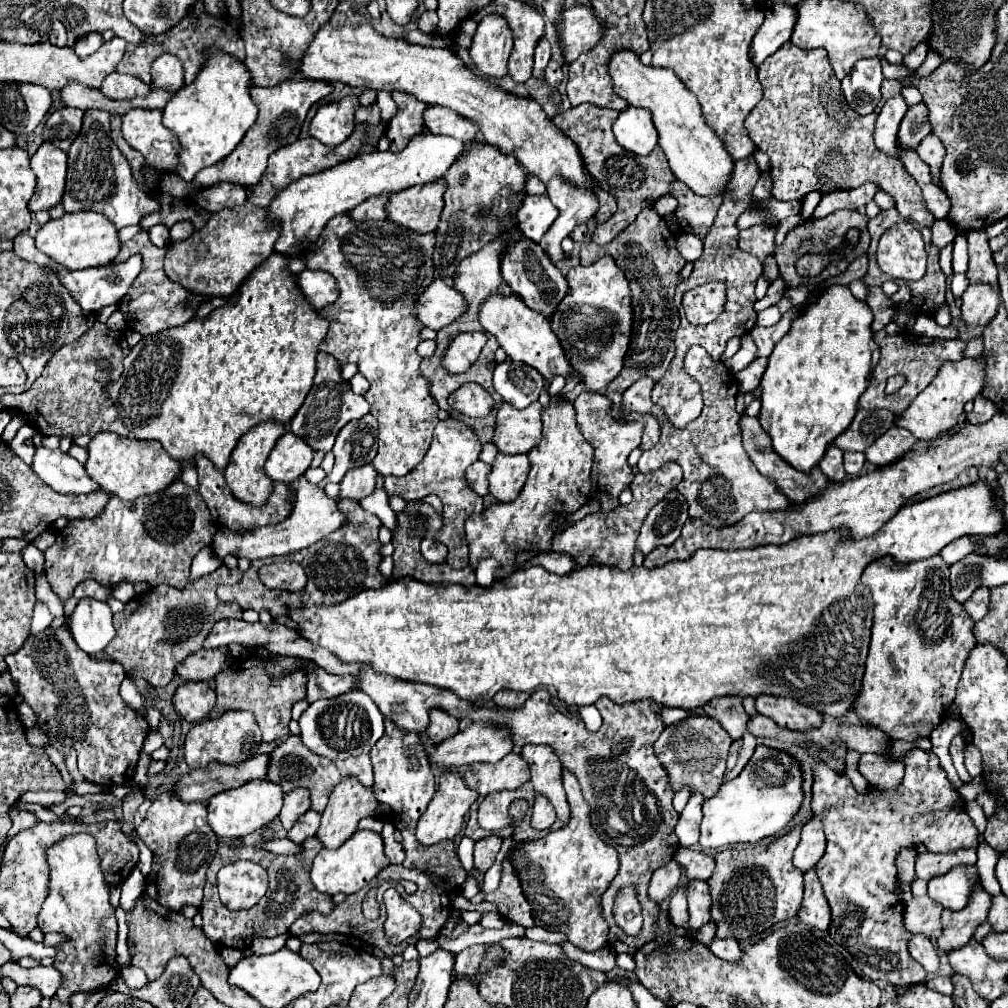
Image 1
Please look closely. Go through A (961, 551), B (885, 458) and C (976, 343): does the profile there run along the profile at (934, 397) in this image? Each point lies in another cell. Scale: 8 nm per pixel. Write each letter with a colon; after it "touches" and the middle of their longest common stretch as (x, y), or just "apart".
A: apart
B: touches (906, 429)
C: touches (973, 356)

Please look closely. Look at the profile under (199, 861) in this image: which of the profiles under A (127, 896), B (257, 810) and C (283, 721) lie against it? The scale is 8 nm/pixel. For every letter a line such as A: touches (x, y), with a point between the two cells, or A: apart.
A: touches (145, 885)
B: touches (208, 822)
C: apart

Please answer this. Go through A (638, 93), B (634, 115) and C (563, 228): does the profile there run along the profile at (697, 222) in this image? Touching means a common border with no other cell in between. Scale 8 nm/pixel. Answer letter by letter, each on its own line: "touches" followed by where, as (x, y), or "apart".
A: touches (695, 191)
B: apart
C: apart

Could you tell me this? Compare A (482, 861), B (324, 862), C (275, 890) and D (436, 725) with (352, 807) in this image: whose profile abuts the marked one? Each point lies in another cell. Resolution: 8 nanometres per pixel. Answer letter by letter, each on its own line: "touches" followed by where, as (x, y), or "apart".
A: apart
B: touches (339, 845)
C: touches (320, 841)
D: apart

